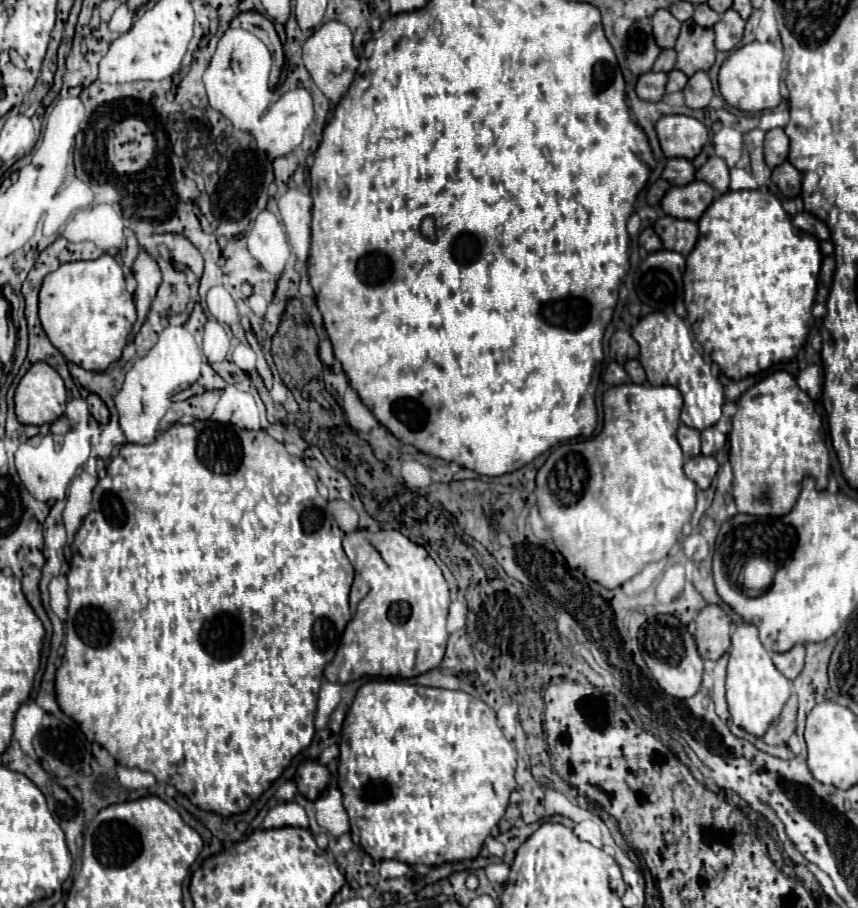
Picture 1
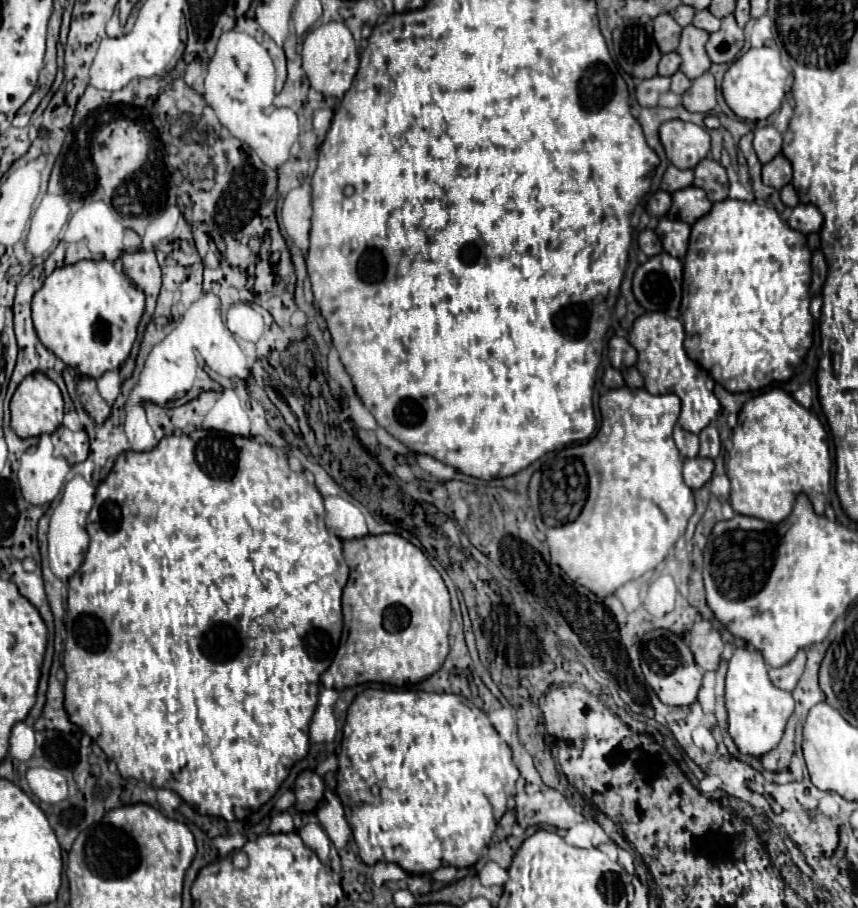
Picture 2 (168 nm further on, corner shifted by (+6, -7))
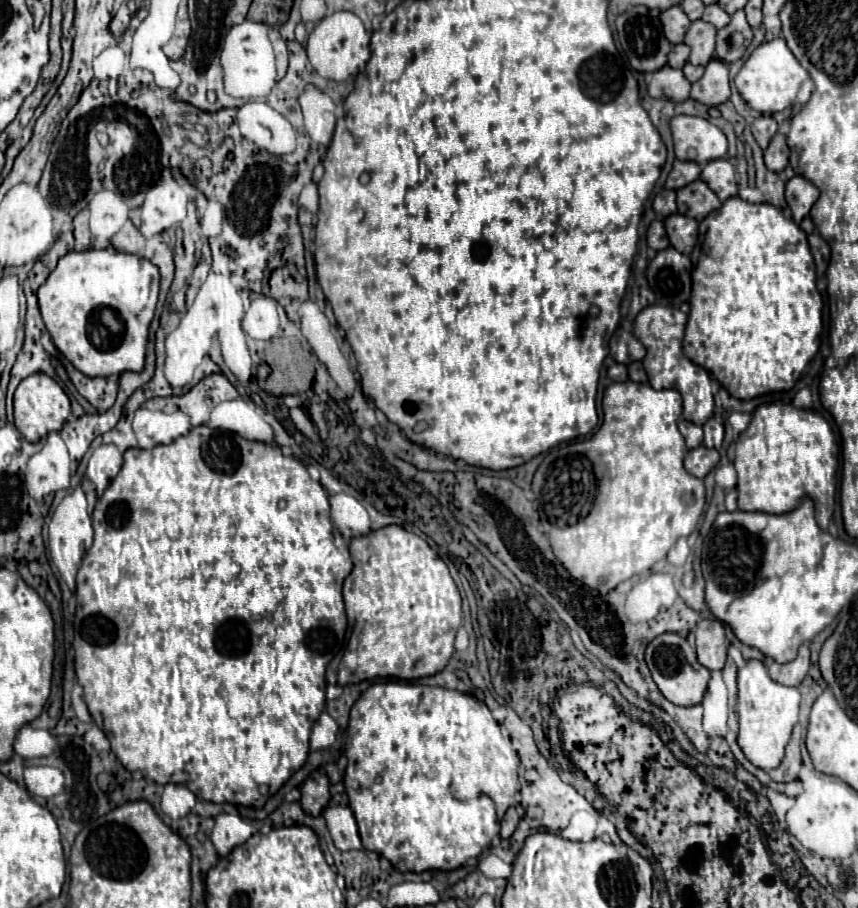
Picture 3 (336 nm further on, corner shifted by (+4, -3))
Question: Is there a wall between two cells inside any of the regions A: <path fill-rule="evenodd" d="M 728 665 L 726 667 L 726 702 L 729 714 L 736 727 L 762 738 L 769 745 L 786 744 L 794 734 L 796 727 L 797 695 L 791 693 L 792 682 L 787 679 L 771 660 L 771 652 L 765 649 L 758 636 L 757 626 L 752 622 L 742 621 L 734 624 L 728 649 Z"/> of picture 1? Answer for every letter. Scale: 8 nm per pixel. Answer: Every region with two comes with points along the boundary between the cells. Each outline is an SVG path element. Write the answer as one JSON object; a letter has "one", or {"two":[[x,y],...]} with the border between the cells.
{"A":{"two":[[791,693],[782,706],[780,713],[766,728],[762,737]]}}

